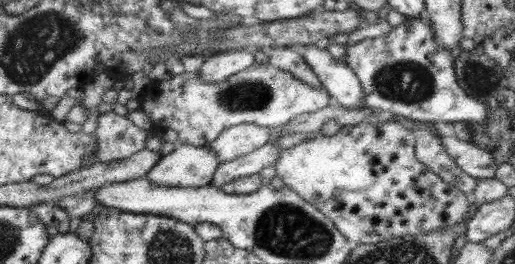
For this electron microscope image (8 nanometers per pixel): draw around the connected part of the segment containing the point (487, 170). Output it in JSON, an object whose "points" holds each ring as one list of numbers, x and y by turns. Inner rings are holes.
{"points":[[440,137,445,152,462,169,467,176,489,179,495,175,498,163,493,160,491,152,471,143,458,141,455,137]]}

